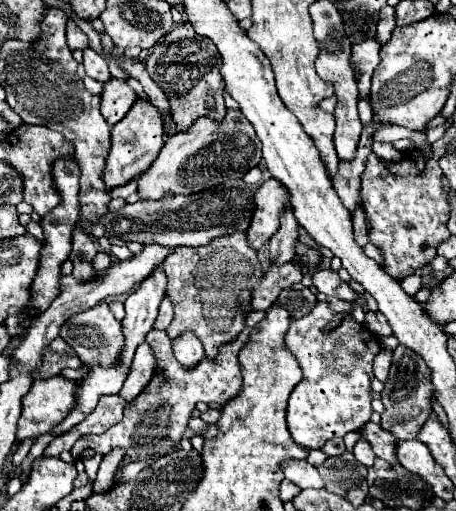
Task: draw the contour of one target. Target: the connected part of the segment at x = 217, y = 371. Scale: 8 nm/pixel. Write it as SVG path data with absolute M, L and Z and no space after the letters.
M244 327L238 339L234 339L232 343L224 343L224 347L220 347L220 353L216 355L216 359L204 357L202 363L192 367L192 371L184 371L184 367L180 367L180 363L176 363L176 357L172 355L172 339L168 337L168 333L152 329L146 335L146 343L152 347L156 357L156 371L150 383L142 389L142 393L132 403L124 407L124 417L120 423L110 427L104 435L84 437L82 445L88 445L102 455L110 453L114 447L122 447L126 449L124 457L130 461L148 461L156 453L176 447L182 439L182 433L188 427L190 413L194 411L198 401L224 405L242 389L238 353L248 341L250 331L252 329Z

